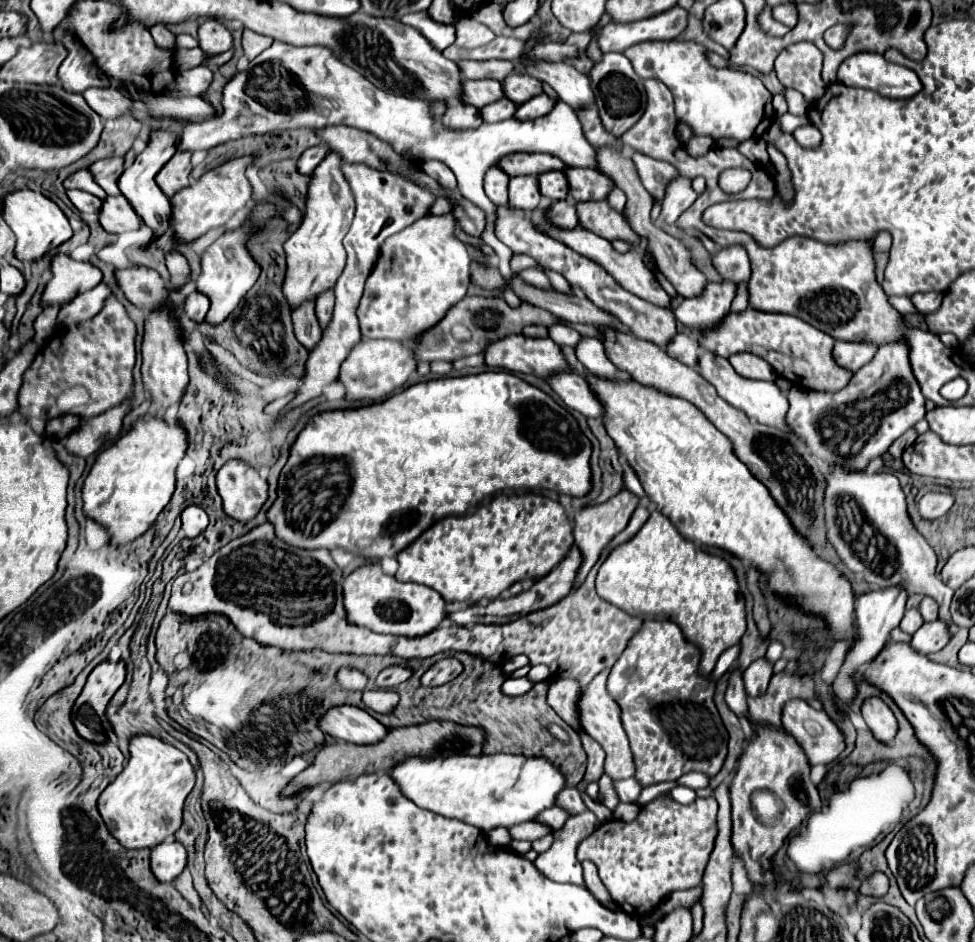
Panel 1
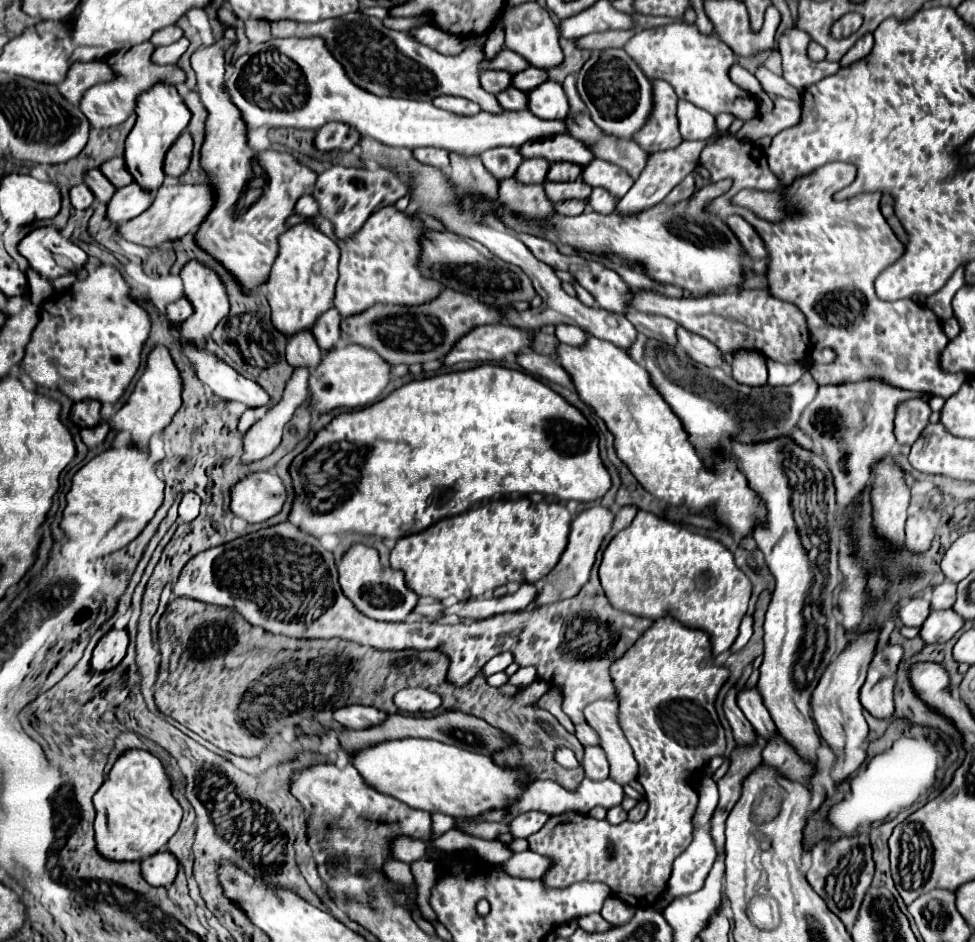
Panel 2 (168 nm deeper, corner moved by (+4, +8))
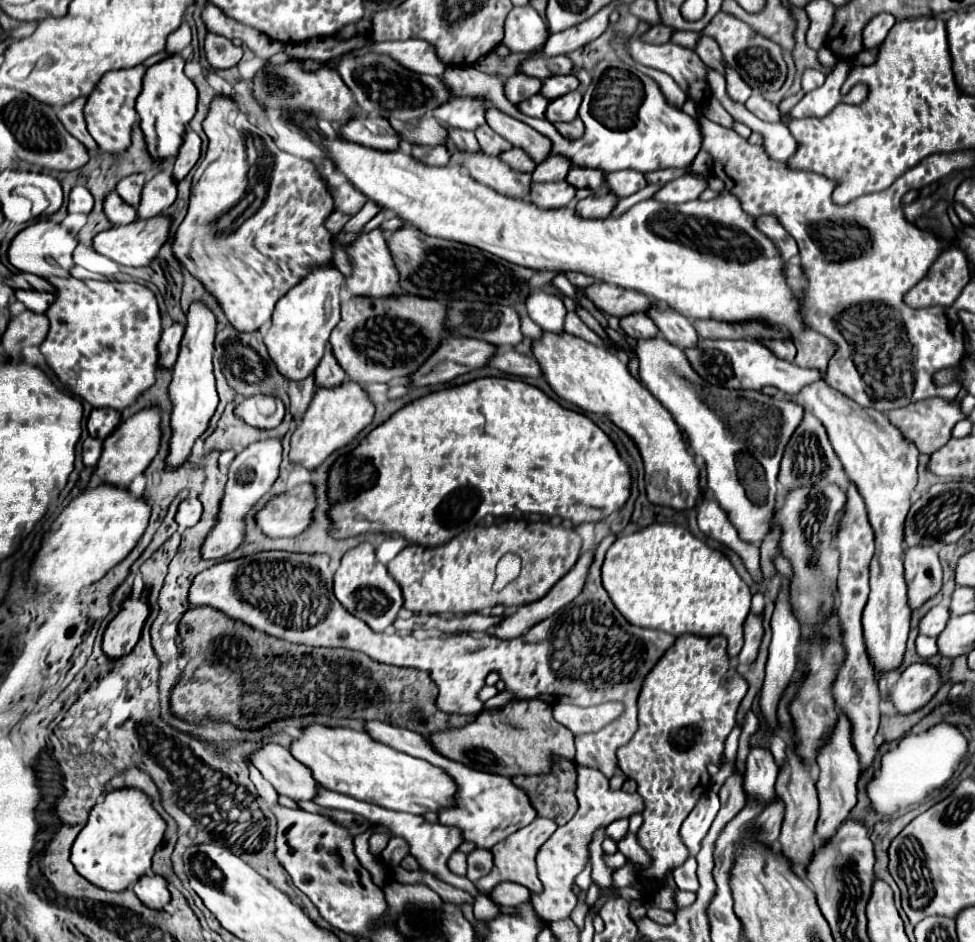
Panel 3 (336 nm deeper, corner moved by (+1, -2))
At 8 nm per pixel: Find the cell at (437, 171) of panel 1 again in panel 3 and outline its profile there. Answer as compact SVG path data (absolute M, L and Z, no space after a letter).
M413 146L411 156L427 166L447 166L451 160L451 152L445 146Z

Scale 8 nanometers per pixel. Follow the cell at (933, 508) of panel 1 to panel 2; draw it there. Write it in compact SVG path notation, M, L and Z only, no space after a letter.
M918 512L914 516L908 518L906 522L906 548L914 554L922 554L930 548L932 544L932 530L930 530L930 522L928 522L928 516L926 512Z

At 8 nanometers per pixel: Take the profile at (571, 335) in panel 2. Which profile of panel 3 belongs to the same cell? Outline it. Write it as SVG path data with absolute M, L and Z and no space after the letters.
M537 290L535 294L531 294L531 298L527 298L527 312L529 312L529 318L535 324L539 324L545 332L563 334L567 310L559 298L543 290Z

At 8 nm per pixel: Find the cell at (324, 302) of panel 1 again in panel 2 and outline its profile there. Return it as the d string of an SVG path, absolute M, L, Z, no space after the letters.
M332 308L324 312L312 326L312 336L316 338L322 352L330 352L336 348L336 340L340 340L340 330L338 330L340 320L342 320L340 314Z

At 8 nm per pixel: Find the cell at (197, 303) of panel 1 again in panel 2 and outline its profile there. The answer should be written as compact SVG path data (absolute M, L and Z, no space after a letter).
M180 298L174 304L168 304L168 322L170 322L170 326L182 324L190 314L192 314L192 306L186 298Z

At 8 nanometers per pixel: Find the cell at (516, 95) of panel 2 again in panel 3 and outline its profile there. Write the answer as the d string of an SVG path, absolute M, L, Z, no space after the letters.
M535 94L535 96L527 98L527 102L517 104L517 108L519 108L519 112L523 112L523 114L527 114L527 116L533 116L533 118L543 118L547 104L549 104L549 100L547 100L547 98L543 98L543 96Z

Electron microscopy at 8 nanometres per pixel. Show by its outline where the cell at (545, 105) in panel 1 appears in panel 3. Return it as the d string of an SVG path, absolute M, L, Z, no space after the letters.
M577 90L569 92L565 96L559 96L549 102L549 106L545 110L545 120L553 122L553 124L555 122L571 122L577 116L579 104L581 104L581 94Z

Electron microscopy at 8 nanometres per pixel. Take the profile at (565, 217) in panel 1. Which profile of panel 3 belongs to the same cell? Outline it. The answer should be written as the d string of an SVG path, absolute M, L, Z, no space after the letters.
M605 186L595 192L593 196L585 198L585 200L579 200L575 210L581 218L607 218L609 212L611 212L611 206L615 206L617 198L615 194L611 194Z

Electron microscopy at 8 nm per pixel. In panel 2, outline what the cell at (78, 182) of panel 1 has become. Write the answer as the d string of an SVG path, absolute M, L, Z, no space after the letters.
M90 170L88 174L86 174L86 184L88 184L88 188L92 190L92 194L100 200L100 202L104 202L104 204L108 204L108 200L114 196L114 192L116 192L116 188L110 184L110 180L100 172L100 170Z

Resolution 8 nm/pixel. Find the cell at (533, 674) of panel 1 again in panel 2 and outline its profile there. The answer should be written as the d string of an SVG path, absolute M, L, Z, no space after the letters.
M534 666L518 668L518 672L508 678L508 682L514 684L514 686L518 686L518 688L526 688L526 684L532 684L534 680L536 680L536 668Z

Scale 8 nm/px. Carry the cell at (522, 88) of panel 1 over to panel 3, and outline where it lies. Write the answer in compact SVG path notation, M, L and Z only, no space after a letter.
M567 74L567 76L551 76L547 80L543 80L543 86L539 90L541 96L549 98L549 100L555 100L567 92L573 92L579 88L579 80L573 76L573 74Z

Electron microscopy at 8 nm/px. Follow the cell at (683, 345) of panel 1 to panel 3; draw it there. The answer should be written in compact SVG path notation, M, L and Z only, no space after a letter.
M631 314L631 318L623 318L621 328L623 328L623 332L627 332L627 336L637 338L637 340L661 336L659 328L647 314Z

